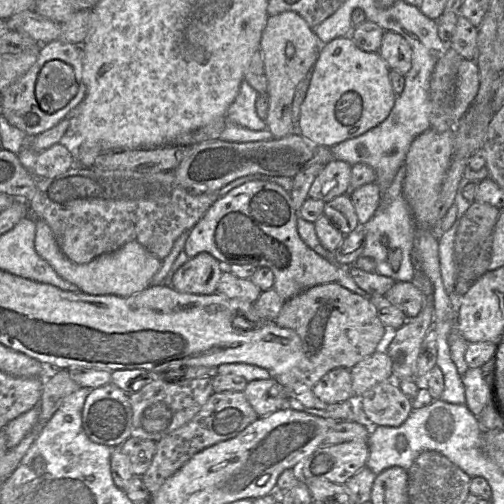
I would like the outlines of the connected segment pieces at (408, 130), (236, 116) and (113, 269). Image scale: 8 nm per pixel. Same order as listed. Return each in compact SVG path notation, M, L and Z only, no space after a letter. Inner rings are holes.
M422 13L415 19L424 30L417 31L414 28L399 33L409 43L412 50L412 61L410 70L404 75L405 84L402 92L396 96L394 105L389 115L377 126L371 128L360 136L344 140L333 147L330 147L333 158L345 161L350 165L365 163L371 166L376 172L375 183L378 185L383 196L386 189L392 183L398 169L404 164L407 152L413 140L425 130L430 129L430 77L435 64L439 60L438 48L429 45L428 39L435 42L441 40L438 35L437 21L427 20Z
M244 79L235 100L228 108L226 117L228 122L251 130L264 130L267 125L256 112L258 92Z
M36 218L34 246L36 252L62 278L77 285L80 291L93 295L114 294L126 297L138 293L150 286L153 276L161 267L161 260L137 241L130 241L113 252L101 254L89 263L75 263L64 255L50 226L39 218Z

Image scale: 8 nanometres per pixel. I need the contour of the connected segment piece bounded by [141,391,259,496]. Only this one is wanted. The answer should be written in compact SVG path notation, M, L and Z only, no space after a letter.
M224 391L213 393L201 410L189 422L156 442L156 453L148 470L141 477L150 496L194 454L214 444L236 437L258 418L258 414L243 392Z

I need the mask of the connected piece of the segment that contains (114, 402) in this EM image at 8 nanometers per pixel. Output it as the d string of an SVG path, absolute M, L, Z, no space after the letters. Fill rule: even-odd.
M112 383L92 389L83 406L82 425L91 441L120 447L131 436L129 394Z

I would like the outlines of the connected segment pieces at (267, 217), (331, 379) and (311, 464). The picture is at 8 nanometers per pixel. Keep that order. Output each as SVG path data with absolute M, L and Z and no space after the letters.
M249 181L219 197L204 216L190 230L184 251L189 258L207 252L223 266L253 264L269 268L274 275L273 289L283 300L317 285L337 282L339 270L328 260L309 248L300 238L297 230L298 211L288 191L268 181Z
M336 368L329 371L312 387L312 392L328 404L355 401L350 369Z
M365 440L322 445L298 468L303 479L325 479L336 484L345 482L366 466L369 446Z

